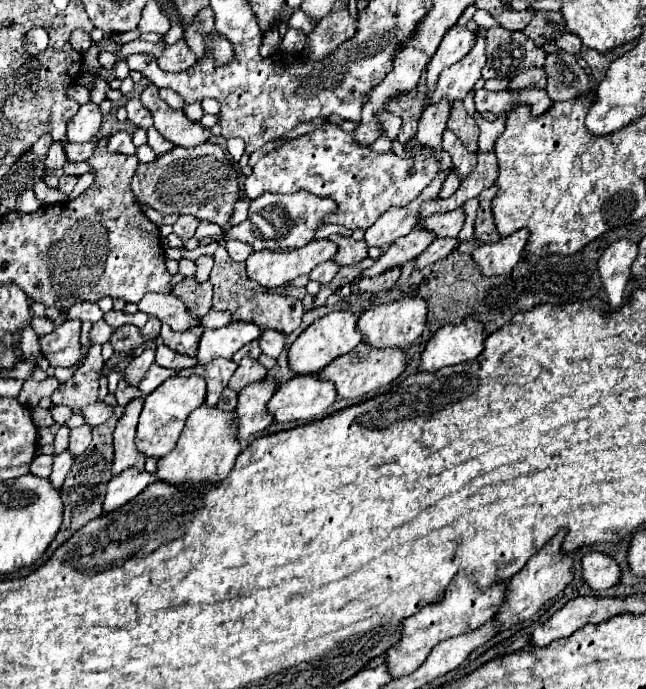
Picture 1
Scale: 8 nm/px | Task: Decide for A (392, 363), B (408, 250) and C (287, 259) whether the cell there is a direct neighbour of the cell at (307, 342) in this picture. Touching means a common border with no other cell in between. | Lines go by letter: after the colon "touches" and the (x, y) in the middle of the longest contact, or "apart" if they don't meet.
A: touches (338, 357)
B: apart
C: apart

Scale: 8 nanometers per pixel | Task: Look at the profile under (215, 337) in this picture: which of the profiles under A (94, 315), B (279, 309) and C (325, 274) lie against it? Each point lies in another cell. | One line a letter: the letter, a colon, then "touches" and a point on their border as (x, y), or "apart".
A: apart
B: touches (247, 322)
C: apart

